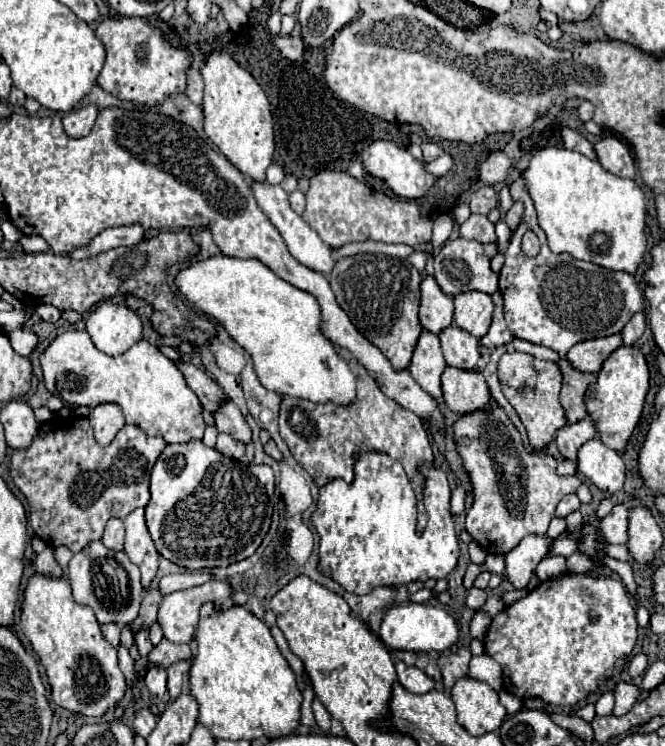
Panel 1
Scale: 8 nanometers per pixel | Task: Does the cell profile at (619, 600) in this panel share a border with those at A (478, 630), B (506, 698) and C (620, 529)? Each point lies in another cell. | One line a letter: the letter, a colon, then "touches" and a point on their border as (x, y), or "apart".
A: touches (487, 629)
B: touches (514, 694)
C: apart

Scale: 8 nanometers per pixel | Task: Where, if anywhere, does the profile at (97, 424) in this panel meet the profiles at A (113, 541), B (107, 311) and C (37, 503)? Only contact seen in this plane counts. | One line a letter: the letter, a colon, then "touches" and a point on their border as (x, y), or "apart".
A: apart
B: apart
C: touches (95, 437)

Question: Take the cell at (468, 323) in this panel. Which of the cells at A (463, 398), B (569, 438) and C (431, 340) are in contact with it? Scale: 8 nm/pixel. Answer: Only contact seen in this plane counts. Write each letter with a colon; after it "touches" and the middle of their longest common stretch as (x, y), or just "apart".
A: apart
B: apart
C: apart

